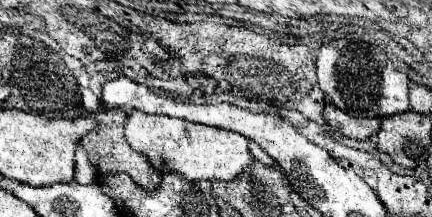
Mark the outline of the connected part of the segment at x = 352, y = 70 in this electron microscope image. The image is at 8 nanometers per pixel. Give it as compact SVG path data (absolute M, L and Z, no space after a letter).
M336 38L318 50L318 84L340 110L366 118L384 118L410 110L408 76L392 66L386 52L362 38Z

